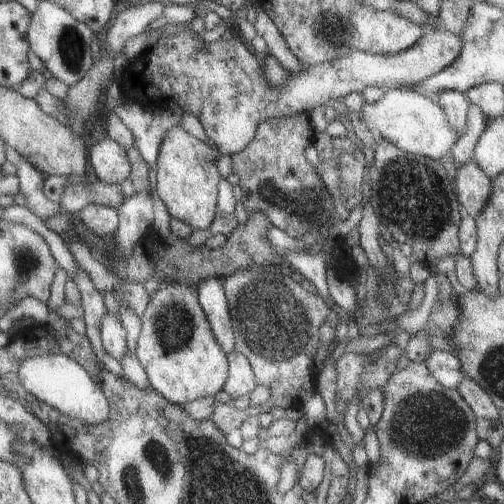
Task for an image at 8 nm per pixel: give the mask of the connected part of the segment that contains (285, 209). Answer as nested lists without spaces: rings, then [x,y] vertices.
[[[303,112],[269,118],[257,125],[253,138],[243,150],[229,156],[232,172],[239,177],[240,201],[246,214],[259,212],[273,226],[296,239],[307,232],[316,235],[319,226],[333,214],[329,192],[303,156],[305,148],[312,145],[314,133],[308,115]]]

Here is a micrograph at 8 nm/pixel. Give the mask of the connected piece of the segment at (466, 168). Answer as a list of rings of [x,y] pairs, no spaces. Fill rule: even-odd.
[[[469,158],[461,166],[457,166],[452,183],[461,209],[469,216],[476,217],[489,200],[490,178]]]

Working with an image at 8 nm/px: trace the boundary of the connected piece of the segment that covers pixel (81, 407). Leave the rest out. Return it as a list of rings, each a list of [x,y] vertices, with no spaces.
[[[44,353],[21,362],[17,369],[19,384],[31,396],[73,419],[99,424],[107,419],[108,404],[99,387],[91,381],[87,371],[63,353]]]

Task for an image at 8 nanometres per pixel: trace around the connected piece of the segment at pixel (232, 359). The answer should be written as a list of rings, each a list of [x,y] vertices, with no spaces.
[[[237,351],[226,355],[228,371],[222,390],[232,400],[243,394],[250,394],[256,386],[253,371],[245,356]]]

